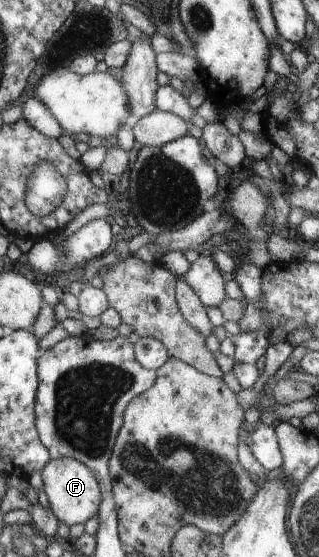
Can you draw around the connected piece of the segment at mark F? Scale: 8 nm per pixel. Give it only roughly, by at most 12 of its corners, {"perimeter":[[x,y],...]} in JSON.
{"perimeter":[[61,457],[40,474],[60,523],[83,525],[103,495],[88,466]]}

